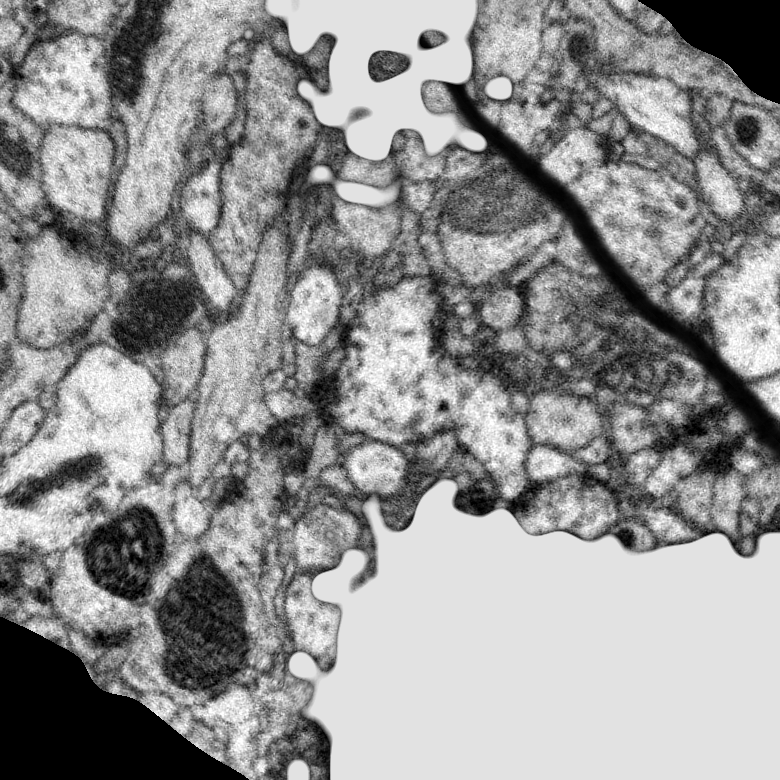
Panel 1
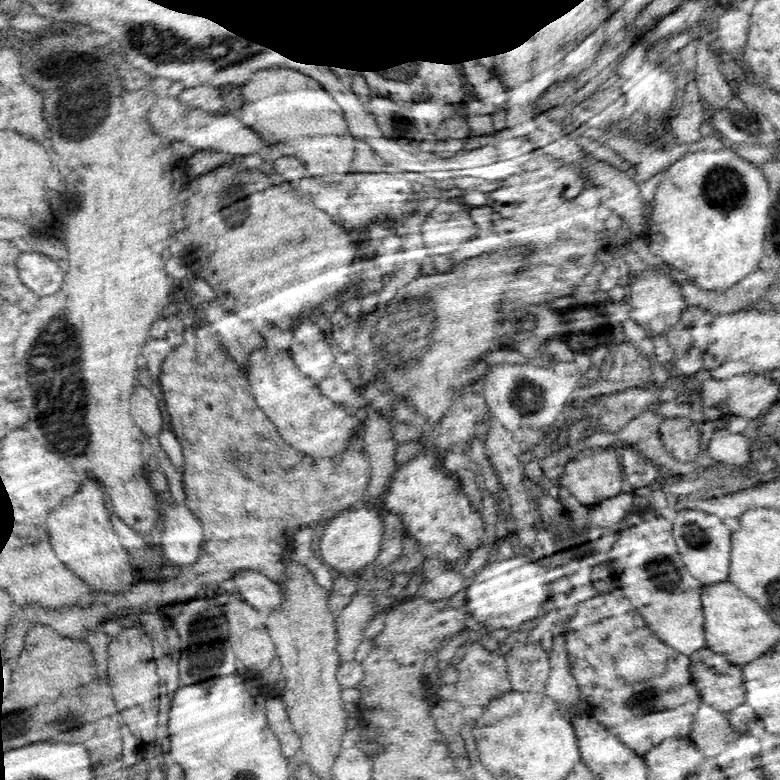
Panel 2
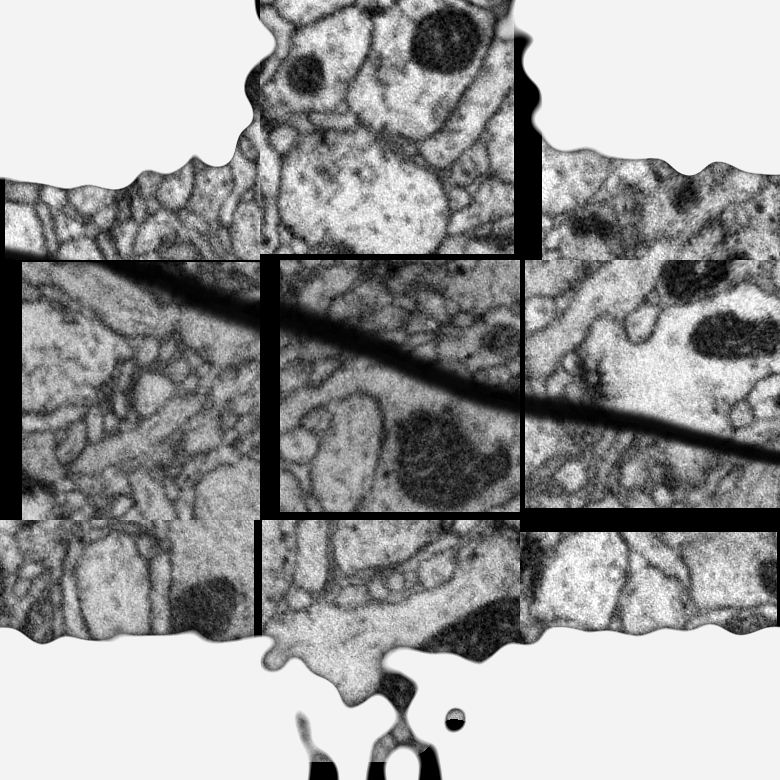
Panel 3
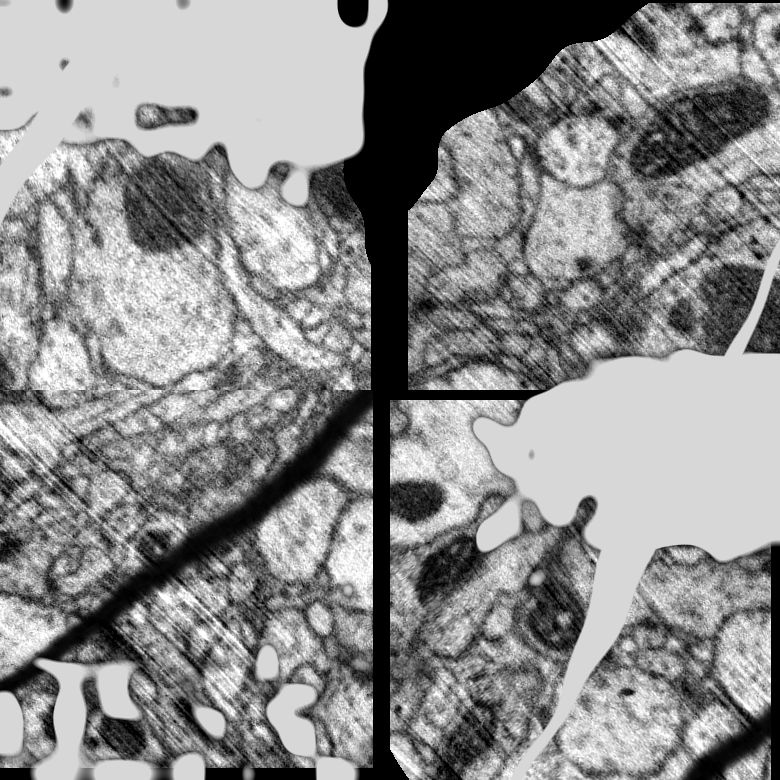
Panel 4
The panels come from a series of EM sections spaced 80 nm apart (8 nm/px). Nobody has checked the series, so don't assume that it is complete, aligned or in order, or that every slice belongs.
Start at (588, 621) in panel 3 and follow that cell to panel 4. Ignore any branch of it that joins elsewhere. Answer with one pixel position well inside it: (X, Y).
(578, 231)

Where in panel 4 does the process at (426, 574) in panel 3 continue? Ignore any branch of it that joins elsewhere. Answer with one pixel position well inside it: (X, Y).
(726, 204)

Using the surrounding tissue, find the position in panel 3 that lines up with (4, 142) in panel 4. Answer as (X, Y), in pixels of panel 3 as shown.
(324, 624)

